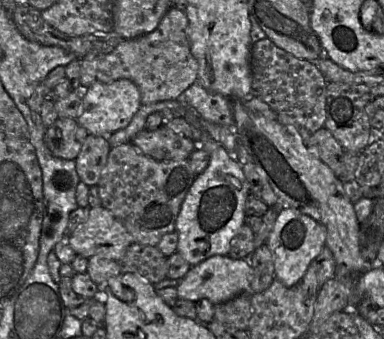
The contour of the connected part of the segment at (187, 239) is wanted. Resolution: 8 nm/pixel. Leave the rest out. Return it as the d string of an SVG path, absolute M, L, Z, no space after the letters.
M186 107L183 117L200 130L198 146L210 155L209 165L196 177L183 200L175 227L179 235L177 252L191 266L196 266L212 256L229 254L232 240L247 223L245 202L249 185L240 162L203 129L199 114Z

